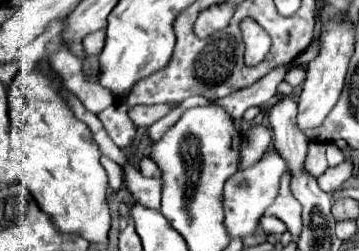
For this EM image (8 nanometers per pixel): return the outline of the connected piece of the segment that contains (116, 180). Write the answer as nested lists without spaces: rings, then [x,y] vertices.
[[[101,157],[101,165],[105,167],[105,171],[109,175],[109,187],[117,191],[123,184],[123,169],[115,161],[111,161],[107,157]]]

